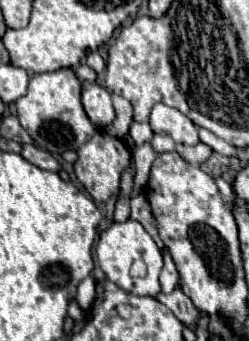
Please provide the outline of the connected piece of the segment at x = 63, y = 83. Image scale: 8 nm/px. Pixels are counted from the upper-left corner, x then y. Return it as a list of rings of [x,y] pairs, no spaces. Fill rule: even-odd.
[[[61,68],[33,76],[29,80],[27,94],[17,100],[17,112],[21,126],[29,132],[33,142],[39,148],[49,150],[51,154],[77,150],[95,134],[95,128],[81,106],[81,80],[77,78],[73,68]]]

